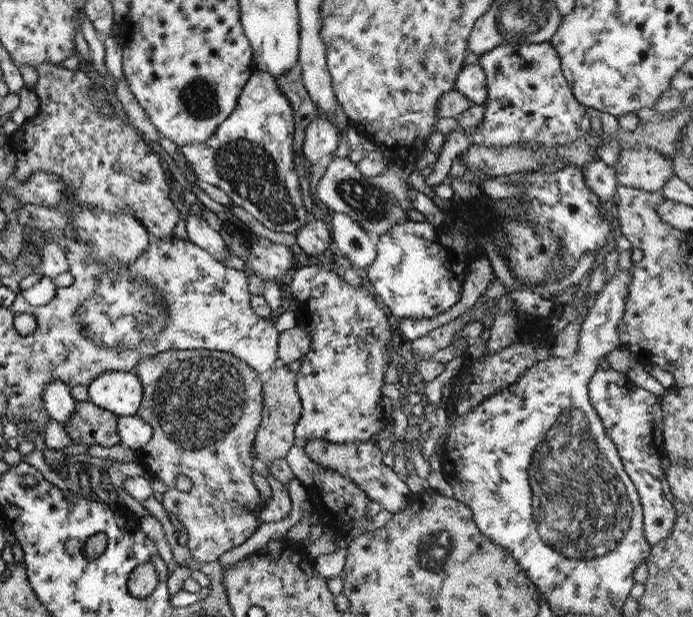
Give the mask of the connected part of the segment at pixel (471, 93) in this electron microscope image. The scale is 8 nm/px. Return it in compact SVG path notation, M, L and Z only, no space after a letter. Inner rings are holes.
M477 62L464 65L457 73L454 90L460 92L467 101L474 105L485 104L487 89L485 89L485 73Z

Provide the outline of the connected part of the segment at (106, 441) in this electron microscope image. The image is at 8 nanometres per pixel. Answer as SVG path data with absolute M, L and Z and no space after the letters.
M76 400L74 411L63 428L76 444L115 446L120 442L116 433L117 417L89 400Z

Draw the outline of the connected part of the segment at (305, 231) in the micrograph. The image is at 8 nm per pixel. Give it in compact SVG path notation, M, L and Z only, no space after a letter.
M313 220L305 223L294 237L297 246L310 259L327 256L332 250L329 227L323 221Z

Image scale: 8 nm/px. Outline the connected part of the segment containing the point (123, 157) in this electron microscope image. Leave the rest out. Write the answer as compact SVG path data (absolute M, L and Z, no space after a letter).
M48 62L39 64L39 66L35 68L35 71L37 72L38 78L33 92L38 101L38 110L33 118L24 121L21 125L18 125L16 134L9 138L10 143L12 144L12 149L16 155L15 166L12 170L12 177L15 180L26 180L26 178L29 178L34 172L38 172L38 170L56 174L58 178L62 180L64 186L66 186L67 202L60 204L67 204L69 205L69 208L89 207L89 209L99 209L99 211L105 211L113 214L117 213L117 211L123 211L123 213L133 215L133 217L135 217L135 219L137 219L137 221L139 221L146 228L146 231L155 238L163 238L173 235L173 227L179 220L179 214L168 197L169 188L167 187L167 183L169 176L166 173L166 169L164 168L161 159L153 154L150 151L150 148L143 143L141 135L135 132L130 125L124 124L121 120L119 120L119 118L117 118L117 116L111 116L111 118L101 118L101 116L97 116L97 112L95 112L97 111L97 102L89 100L89 96L87 96L87 89L89 89L89 78L87 78L85 73L80 72L79 70L66 70L60 65L49 64Z

